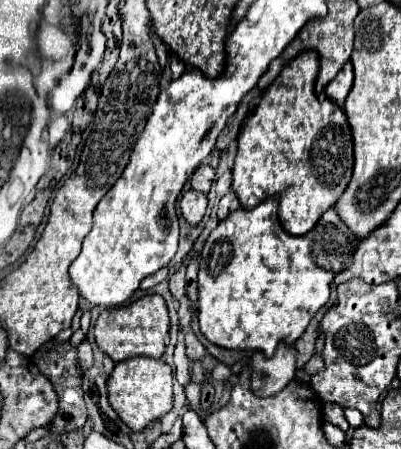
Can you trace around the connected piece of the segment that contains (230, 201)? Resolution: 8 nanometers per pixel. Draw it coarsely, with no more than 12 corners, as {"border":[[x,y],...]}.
{"border":[[233,190],[221,198],[217,206],[219,220],[227,218],[229,212],[237,210],[237,194]]}

